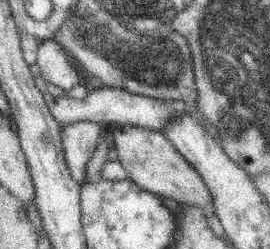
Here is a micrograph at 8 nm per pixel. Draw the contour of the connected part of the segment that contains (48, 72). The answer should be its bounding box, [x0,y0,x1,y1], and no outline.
[37,40,82,91]

